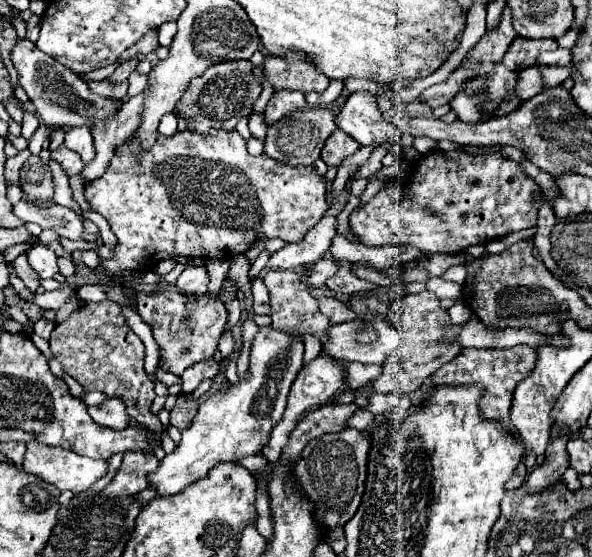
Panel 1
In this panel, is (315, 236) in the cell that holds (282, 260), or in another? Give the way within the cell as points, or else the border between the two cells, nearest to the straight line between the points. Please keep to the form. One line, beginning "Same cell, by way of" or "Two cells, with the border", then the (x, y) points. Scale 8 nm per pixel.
Same cell, by way of (306, 254)

